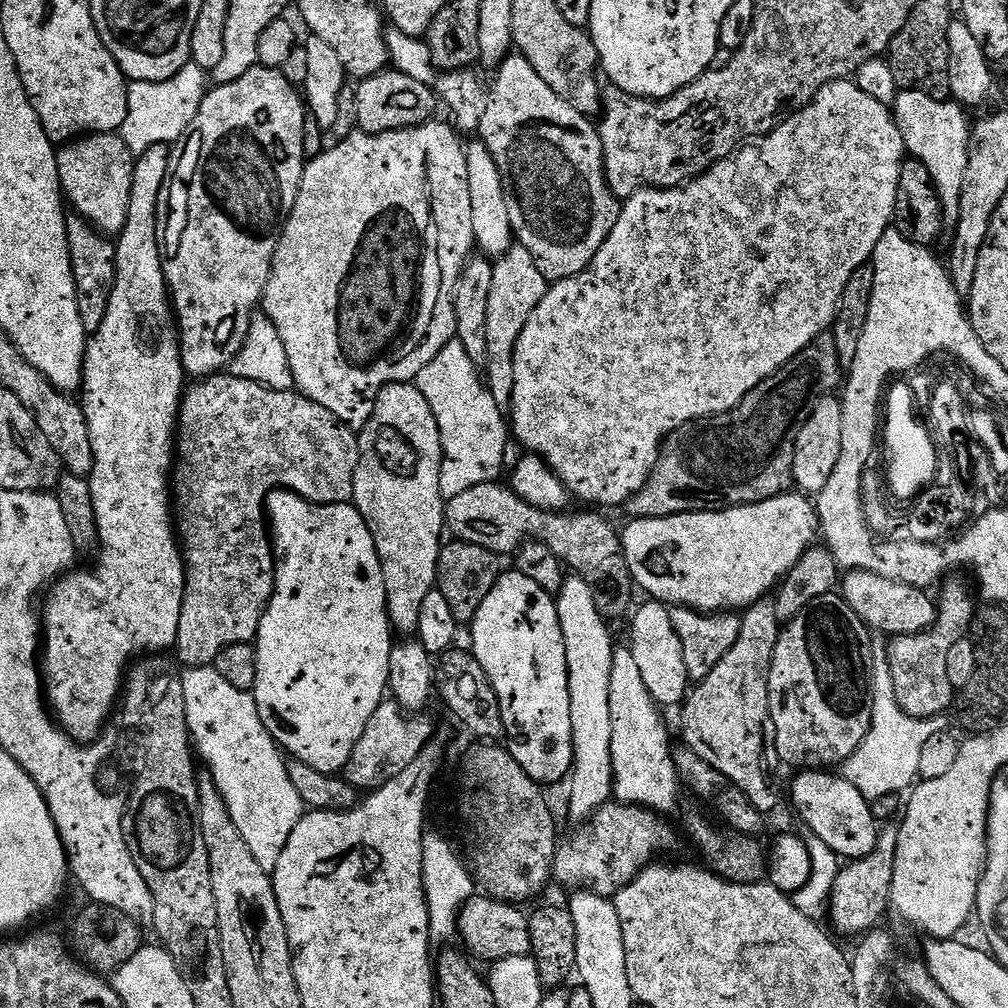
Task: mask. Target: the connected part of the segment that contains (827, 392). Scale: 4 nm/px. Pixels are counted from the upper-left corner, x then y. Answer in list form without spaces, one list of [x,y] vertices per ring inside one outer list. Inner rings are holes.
[[[827,331],[805,352],[795,356],[785,368],[779,368],[773,376],[767,376],[758,387],[750,390],[750,394],[746,394],[738,408],[723,412],[721,416],[693,420],[677,432],[670,433],[660,448],[660,457],[656,459],[650,478],[642,486],[642,490],[638,490],[638,494],[628,499],[628,516],[638,520],[666,518],[683,512],[721,512],[723,508],[757,504],[785,495],[794,484],[794,450],[798,434],[808,420],[808,413],[814,410],[817,398],[833,395],[841,384],[842,369],[838,346],[831,331]]]

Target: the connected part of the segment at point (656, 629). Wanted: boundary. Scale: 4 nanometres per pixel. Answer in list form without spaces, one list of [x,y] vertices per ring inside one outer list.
[[[647,602],[640,609],[635,609],[636,617],[632,620],[632,641],[630,647],[634,654],[634,662],[638,662],[638,670],[642,673],[642,682],[646,682],[646,690],[650,690],[650,694],[657,702],[657,705],[664,704],[683,705],[686,697],[690,692],[690,681],[688,671],[686,670],[686,658],[682,658],[682,642],[678,638],[678,634],[674,634],[674,622],[672,621],[672,613],[665,605],[659,602]]]

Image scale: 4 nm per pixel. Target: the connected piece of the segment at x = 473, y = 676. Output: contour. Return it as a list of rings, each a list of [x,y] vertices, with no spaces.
[[[449,650],[439,657],[438,667],[434,672],[434,688],[441,700],[456,715],[456,720],[480,742],[500,742],[505,739],[502,722],[502,706],[498,702],[498,694],[494,694],[494,686],[490,686],[490,678],[486,678],[486,670],[473,656],[471,651],[456,652]]]

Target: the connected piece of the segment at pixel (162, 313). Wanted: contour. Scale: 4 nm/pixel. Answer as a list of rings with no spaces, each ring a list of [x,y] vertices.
[[[163,144],[154,146],[150,150],[146,150],[140,156],[136,157],[136,165],[134,166],[134,186],[130,186],[130,214],[126,214],[126,226],[120,232],[118,239],[115,241],[116,246],[116,285],[114,290],[108,295],[108,305],[106,306],[106,314],[102,318],[102,326],[98,326],[98,330],[91,333],[88,341],[88,349],[84,352],[84,382],[82,385],[82,407],[86,414],[86,422],[88,423],[88,429],[90,430],[90,442],[92,443],[92,449],[94,450],[94,466],[92,467],[92,475],[88,480],[90,486],[90,494],[94,500],[94,514],[96,515],[96,521],[98,522],[98,534],[100,535],[100,542],[98,545],[98,555],[95,557],[96,565],[93,566],[89,572],[76,572],[77,570],[69,571],[67,574],[60,577],[55,584],[51,585],[50,591],[47,593],[48,601],[43,601],[42,604],[42,684],[46,689],[46,700],[50,705],[51,711],[54,713],[54,719],[57,724],[63,728],[64,733],[68,737],[78,744],[90,744],[101,739],[102,733],[100,732],[104,728],[104,723],[112,716],[112,711],[117,711],[118,701],[122,696],[122,689],[124,681],[126,679],[126,673],[133,663],[134,657],[132,655],[135,652],[139,654],[164,654],[169,651],[175,645],[176,639],[178,638],[178,622],[182,618],[182,602],[184,601],[184,573],[186,571],[184,567],[184,557],[182,555],[181,545],[178,543],[178,532],[174,527],[174,512],[170,507],[170,477],[174,472],[174,441],[178,431],[178,421],[180,418],[180,402],[184,399],[184,393],[186,391],[186,373],[182,362],[180,361],[180,333],[178,331],[178,321],[174,315],[174,309],[170,303],[170,293],[168,291],[168,283],[164,277],[164,267],[162,266],[162,258],[160,257],[160,233],[162,231],[160,223],[158,222],[158,202],[160,201],[160,195],[164,189],[164,183],[168,181],[168,173],[174,163],[173,157],[168,156],[169,149]]]

